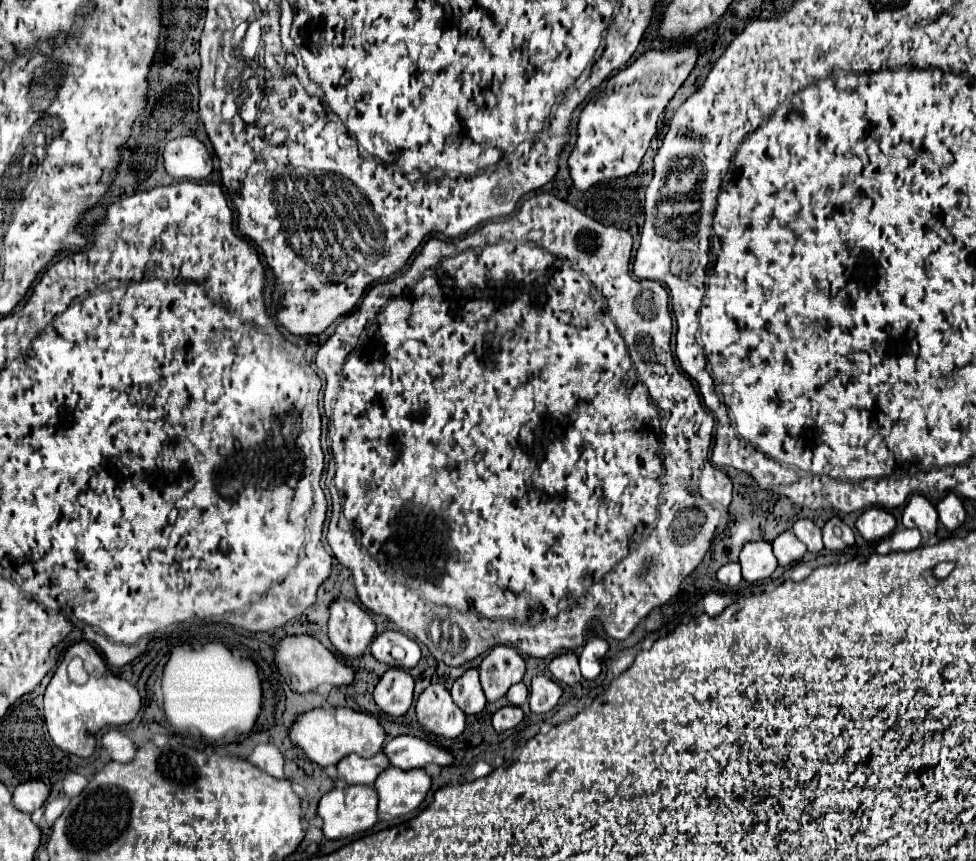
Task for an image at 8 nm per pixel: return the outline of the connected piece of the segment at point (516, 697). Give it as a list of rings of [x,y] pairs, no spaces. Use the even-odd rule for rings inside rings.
[[[524,682],[514,684],[514,686],[508,690],[506,698],[508,698],[508,702],[510,702],[510,704],[514,704],[514,706],[522,706],[522,704],[526,702],[526,698],[528,698],[528,690],[526,690]]]

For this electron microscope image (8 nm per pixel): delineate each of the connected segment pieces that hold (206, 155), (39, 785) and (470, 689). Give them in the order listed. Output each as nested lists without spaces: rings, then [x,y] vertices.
[[[182,136],[166,144],[164,168],[176,180],[202,180],[212,172],[212,156],[196,136]]]
[[[28,780],[14,790],[14,806],[24,814],[32,814],[42,808],[50,796],[50,788],[42,780]]]
[[[478,668],[466,670],[452,686],[452,698],[466,714],[478,714],[486,706],[486,696],[480,684]]]

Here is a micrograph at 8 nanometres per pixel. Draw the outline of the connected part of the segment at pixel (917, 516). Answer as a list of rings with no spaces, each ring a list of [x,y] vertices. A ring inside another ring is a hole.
[[[914,494],[906,508],[904,508],[904,526],[906,528],[916,528],[922,534],[922,540],[928,540],[930,534],[936,532],[936,524],[938,524],[938,512],[936,508],[924,498]]]

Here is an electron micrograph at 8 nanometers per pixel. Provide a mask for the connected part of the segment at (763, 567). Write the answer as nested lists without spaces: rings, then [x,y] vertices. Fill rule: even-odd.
[[[764,540],[748,542],[740,552],[740,566],[746,582],[758,582],[770,578],[770,574],[778,566],[776,556],[772,554],[772,544]]]

